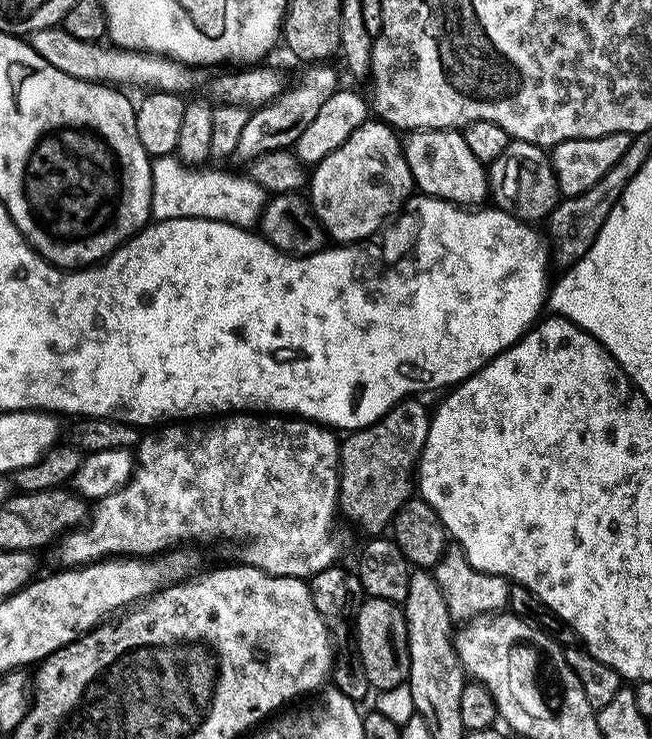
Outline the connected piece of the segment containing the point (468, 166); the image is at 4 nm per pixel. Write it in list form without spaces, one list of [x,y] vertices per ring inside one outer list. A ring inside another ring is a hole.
[[[421,128],[409,131],[403,137],[402,143],[404,146],[404,157],[410,166],[412,183],[423,195],[433,196],[439,200],[448,200],[451,204],[459,204],[461,206],[480,206],[489,199],[489,169],[481,160],[474,158],[473,152],[466,146],[466,138],[463,131],[451,128]]]

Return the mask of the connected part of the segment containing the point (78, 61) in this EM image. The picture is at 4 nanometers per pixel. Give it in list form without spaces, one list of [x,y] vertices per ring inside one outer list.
[[[63,27],[43,28],[31,33],[30,43],[34,51],[42,54],[50,66],[58,66],[62,74],[70,74],[79,80],[90,80],[107,84],[109,86],[125,86],[133,84],[140,90],[155,90],[157,92],[187,93],[187,88],[195,84],[203,85],[206,76],[203,71],[195,67],[181,64],[178,60],[172,60],[168,56],[155,56],[153,52],[134,52],[126,48],[107,46],[100,42],[82,42],[70,34],[64,32]]]

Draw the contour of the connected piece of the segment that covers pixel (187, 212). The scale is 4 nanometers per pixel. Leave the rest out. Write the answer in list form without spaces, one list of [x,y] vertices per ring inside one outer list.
[[[175,155],[157,156],[151,166],[151,217],[157,220],[170,218],[198,217],[212,221],[226,221],[242,228],[251,229],[257,225],[268,201],[268,193],[258,183],[246,175],[234,175],[230,172],[200,169],[194,166],[183,165]]]

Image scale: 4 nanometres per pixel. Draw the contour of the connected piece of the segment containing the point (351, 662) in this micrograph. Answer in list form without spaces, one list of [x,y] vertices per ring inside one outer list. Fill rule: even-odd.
[[[333,566],[314,574],[308,580],[310,598],[314,598],[314,606],[318,606],[318,614],[322,614],[322,622],[326,622],[328,634],[332,637],[334,655],[332,657],[331,683],[346,698],[357,702],[363,702],[368,692],[373,691],[372,683],[366,678],[366,670],[362,667],[362,658],[356,652],[354,643],[354,625],[356,611],[360,603],[366,599],[366,593],[360,577],[351,567],[340,568]]]

